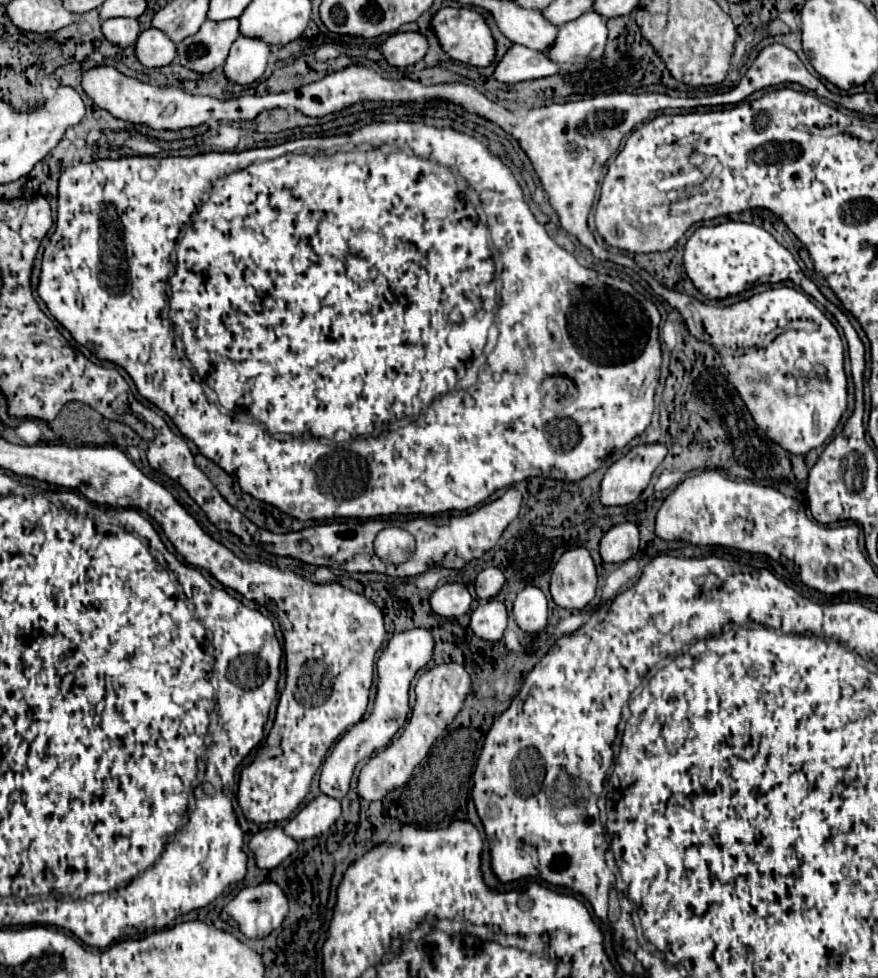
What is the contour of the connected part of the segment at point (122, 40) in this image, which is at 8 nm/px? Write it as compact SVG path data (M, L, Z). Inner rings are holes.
M110 18L102 22L102 34L116 46L130 46L138 40L140 28L136 18Z

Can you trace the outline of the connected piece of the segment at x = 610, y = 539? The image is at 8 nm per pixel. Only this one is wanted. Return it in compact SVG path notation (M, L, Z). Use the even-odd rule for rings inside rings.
M622 522L610 528L600 540L600 556L604 562L624 562L638 552L638 528Z

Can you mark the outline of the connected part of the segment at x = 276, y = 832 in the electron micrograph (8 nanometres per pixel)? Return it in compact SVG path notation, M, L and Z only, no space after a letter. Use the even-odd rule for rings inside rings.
M264 828L248 842L248 850L254 854L258 868L276 868L284 858L296 850L298 842L282 832L282 828Z

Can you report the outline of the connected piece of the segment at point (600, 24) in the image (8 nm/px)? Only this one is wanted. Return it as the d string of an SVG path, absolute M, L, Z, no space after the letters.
M586 12L578 20L566 22L558 30L556 44L546 50L550 60L558 64L588 62L602 56L608 40L606 18L598 12Z

